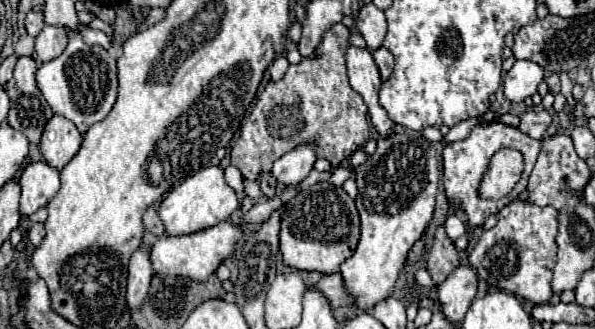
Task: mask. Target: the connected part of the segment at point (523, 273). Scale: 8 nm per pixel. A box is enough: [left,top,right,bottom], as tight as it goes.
[469,198,559,304]

